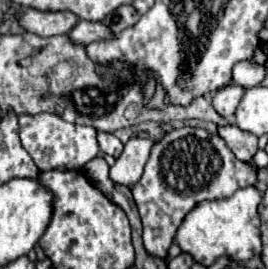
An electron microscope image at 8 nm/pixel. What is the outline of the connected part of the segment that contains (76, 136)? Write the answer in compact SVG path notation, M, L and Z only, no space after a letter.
M38 113L38 115L20 115L20 141L22 147L30 153L40 171L52 169L82 169L82 165L98 155L96 129L86 125L76 125L64 121L56 113Z

